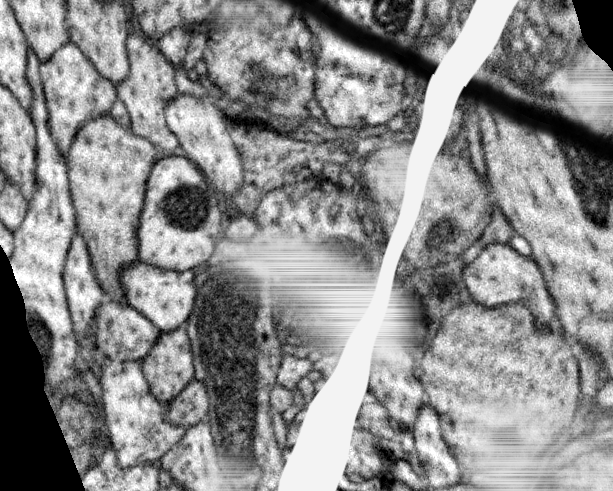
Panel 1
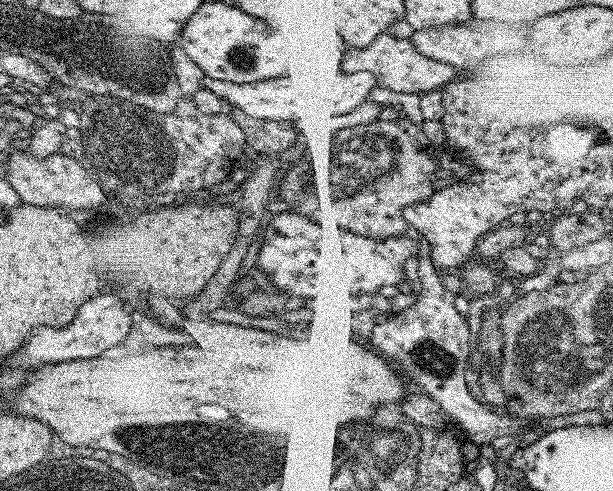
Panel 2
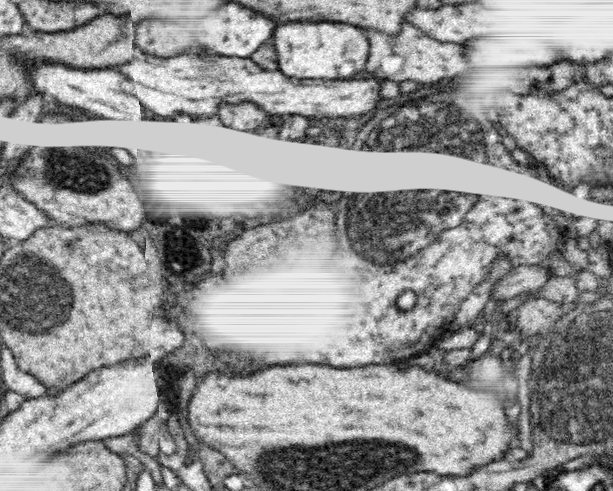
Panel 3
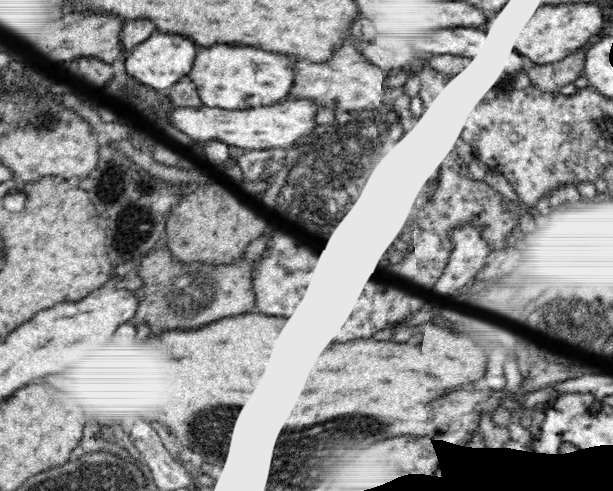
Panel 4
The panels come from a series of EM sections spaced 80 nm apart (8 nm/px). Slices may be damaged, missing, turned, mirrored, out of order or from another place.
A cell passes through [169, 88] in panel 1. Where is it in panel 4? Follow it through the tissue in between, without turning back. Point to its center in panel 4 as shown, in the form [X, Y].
[344, 82]

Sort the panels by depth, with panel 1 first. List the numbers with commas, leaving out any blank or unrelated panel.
1, 2, 4, 3

